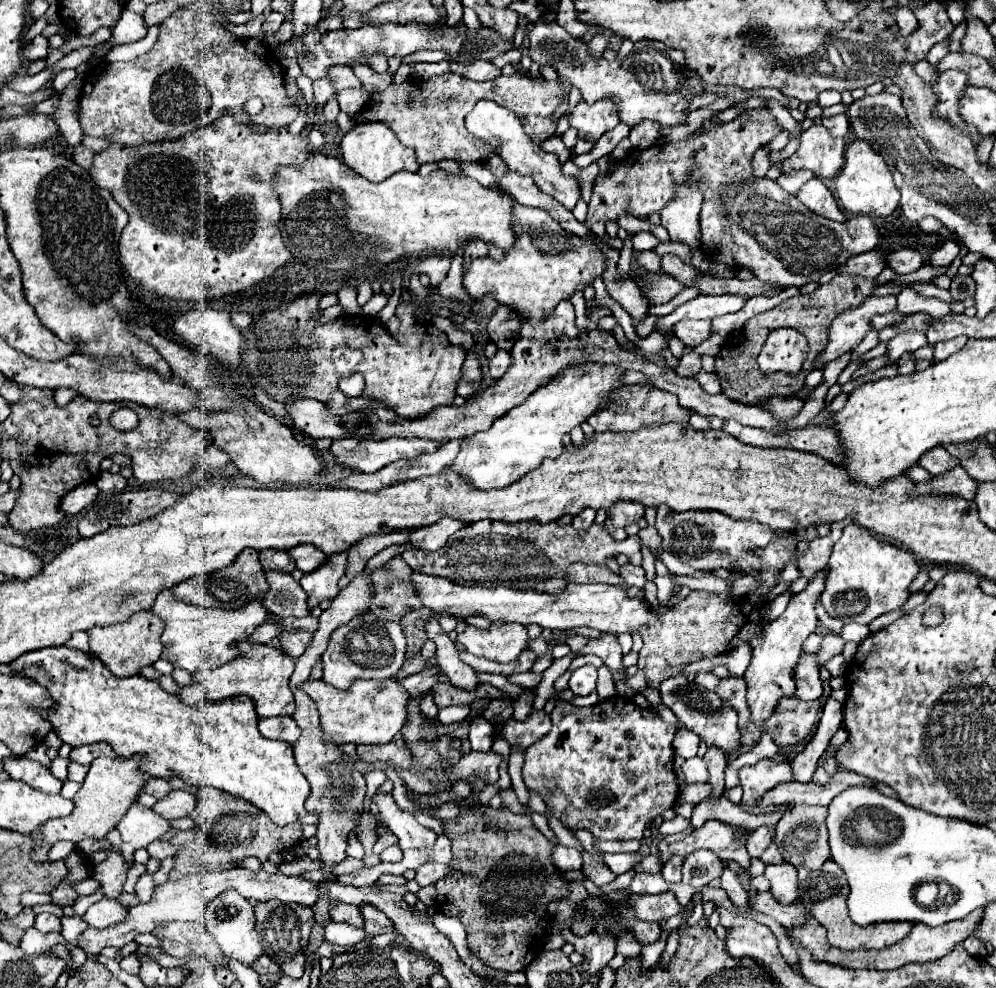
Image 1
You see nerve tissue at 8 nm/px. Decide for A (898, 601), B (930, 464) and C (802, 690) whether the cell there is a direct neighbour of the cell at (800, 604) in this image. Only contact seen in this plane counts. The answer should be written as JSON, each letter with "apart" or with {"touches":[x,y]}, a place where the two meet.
{"A":{"touches":[824,583]},"B":"apart","C":{"touches":[794,674]}}

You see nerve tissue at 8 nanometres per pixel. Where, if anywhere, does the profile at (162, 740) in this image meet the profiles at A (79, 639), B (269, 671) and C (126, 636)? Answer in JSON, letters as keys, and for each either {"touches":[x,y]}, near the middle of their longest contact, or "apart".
{"A":{"touches":[76,649]},"B":{"touches":[200,701]},"C":{"touches":[109,669]}}

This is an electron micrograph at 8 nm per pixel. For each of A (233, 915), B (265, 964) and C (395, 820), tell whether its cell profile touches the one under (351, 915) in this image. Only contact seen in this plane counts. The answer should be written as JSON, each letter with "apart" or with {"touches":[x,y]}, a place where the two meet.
{"A":"apart","B":"apart","C":"apart"}

